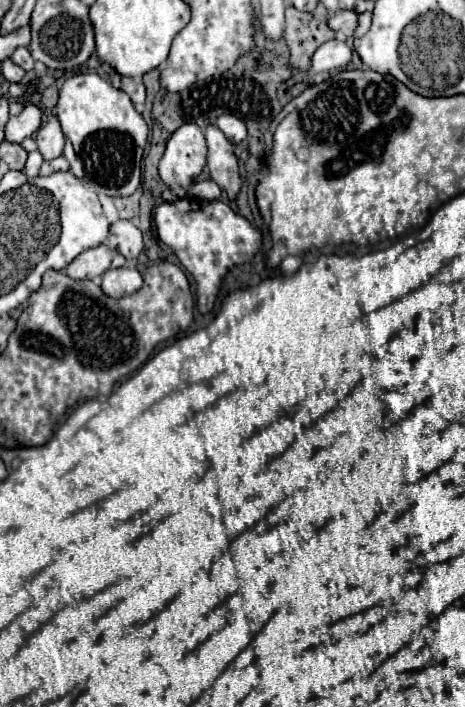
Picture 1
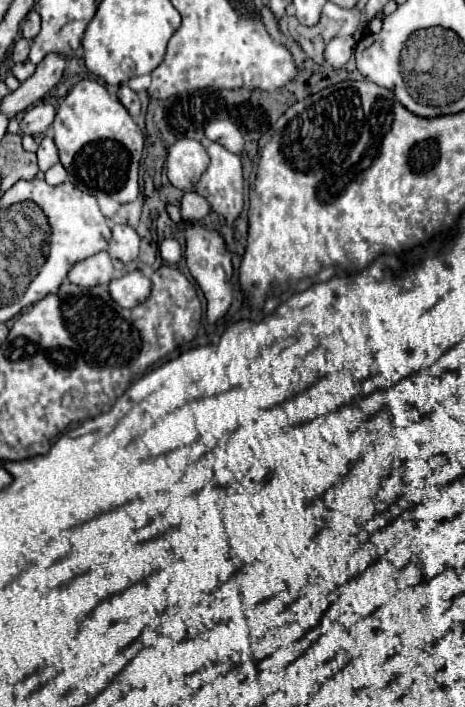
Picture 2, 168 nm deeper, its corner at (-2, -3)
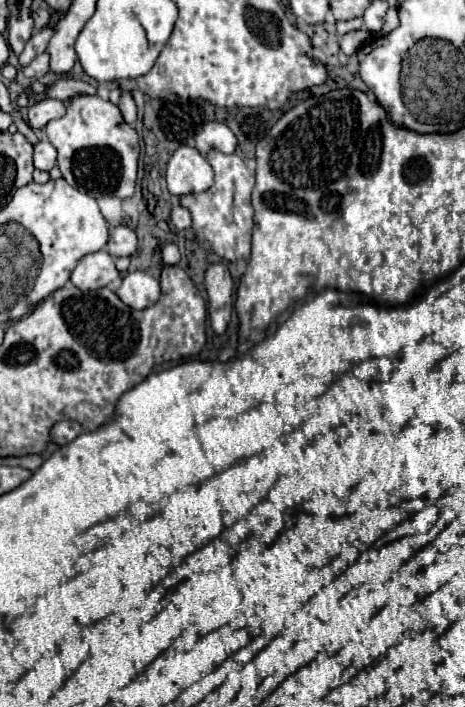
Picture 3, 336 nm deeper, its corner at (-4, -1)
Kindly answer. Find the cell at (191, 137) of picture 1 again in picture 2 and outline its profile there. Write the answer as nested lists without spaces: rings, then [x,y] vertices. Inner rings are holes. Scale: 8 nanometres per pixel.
[[[182,138],[176,144],[172,144],[168,150],[168,160],[166,160],[168,180],[172,182],[174,188],[188,192],[206,172],[208,164],[210,158],[200,142]]]

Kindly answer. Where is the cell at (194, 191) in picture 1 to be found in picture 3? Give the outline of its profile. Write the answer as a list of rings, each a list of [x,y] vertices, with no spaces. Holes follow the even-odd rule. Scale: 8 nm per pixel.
[[[174,206],[172,208],[172,222],[174,222],[174,226],[176,226],[176,230],[186,230],[186,228],[190,228],[192,226],[192,216],[190,216],[190,212],[188,212],[188,208],[184,208],[184,206]]]

